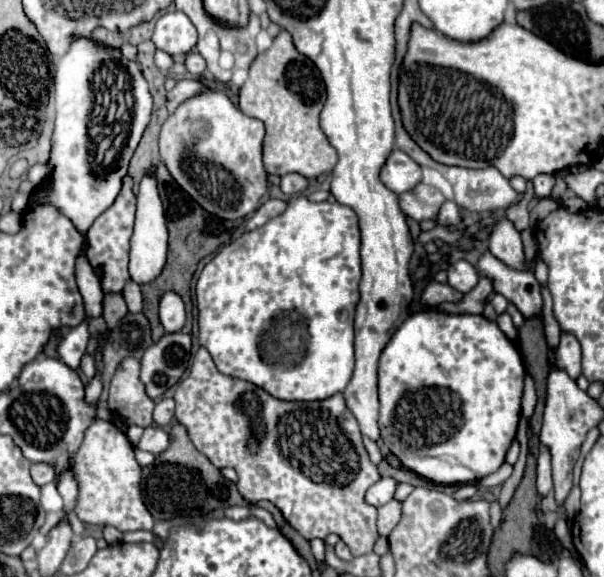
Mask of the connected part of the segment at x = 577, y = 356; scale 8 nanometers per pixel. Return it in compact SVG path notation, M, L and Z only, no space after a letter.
M561 333L561 343L555 353L553 367L563 369L571 379L577 379L581 375L581 349L579 341L571 337L569 333Z

